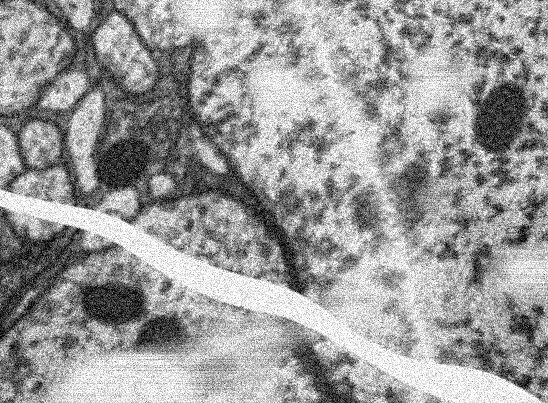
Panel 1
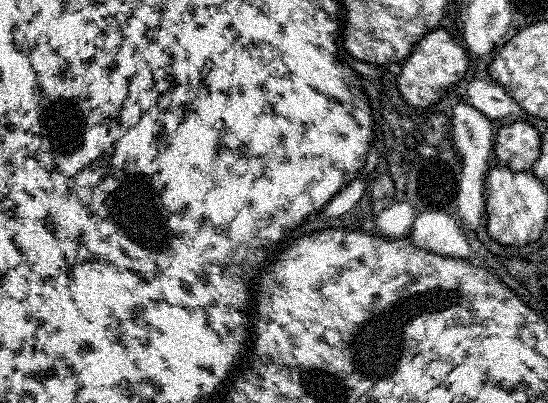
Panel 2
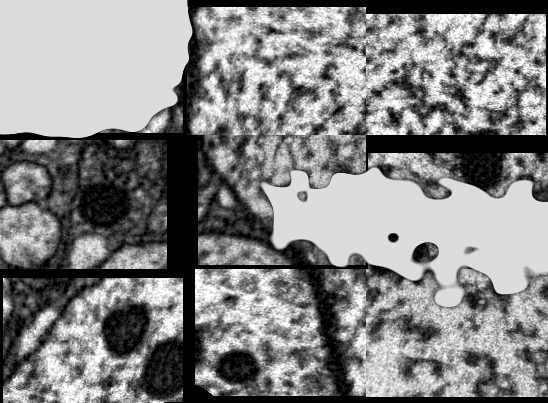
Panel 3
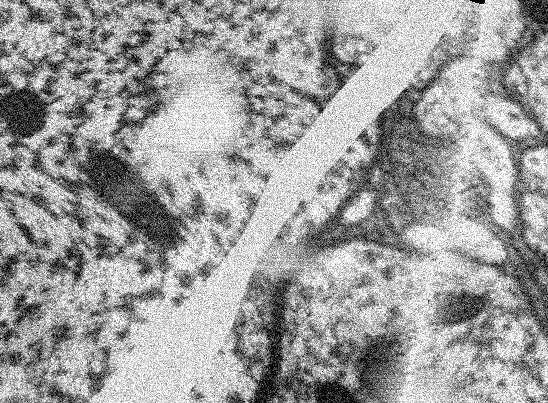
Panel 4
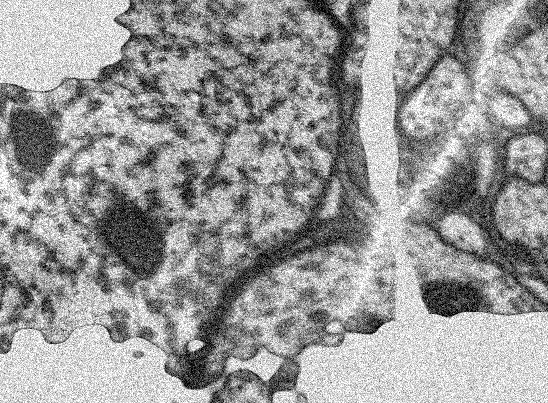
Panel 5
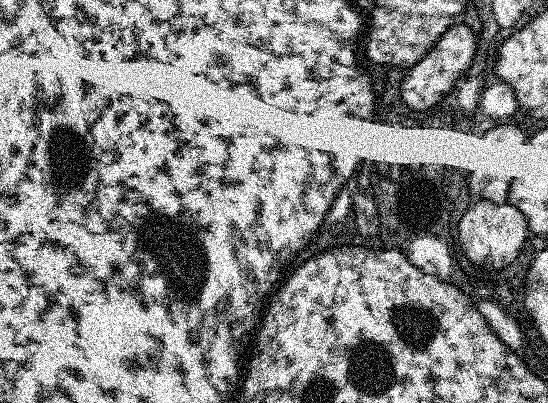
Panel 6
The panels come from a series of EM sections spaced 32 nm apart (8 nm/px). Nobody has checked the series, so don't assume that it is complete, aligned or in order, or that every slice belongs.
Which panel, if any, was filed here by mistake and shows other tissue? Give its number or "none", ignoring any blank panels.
none

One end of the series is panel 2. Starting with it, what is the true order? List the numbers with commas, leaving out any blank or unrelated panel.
2, 4, 1, 5, 6, 3

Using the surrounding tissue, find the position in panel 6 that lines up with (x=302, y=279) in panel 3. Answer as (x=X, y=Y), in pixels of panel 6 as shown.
(x=274, y=307)

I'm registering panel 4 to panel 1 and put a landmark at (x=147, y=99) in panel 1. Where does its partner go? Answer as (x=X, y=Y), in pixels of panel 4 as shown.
(x=425, y=143)

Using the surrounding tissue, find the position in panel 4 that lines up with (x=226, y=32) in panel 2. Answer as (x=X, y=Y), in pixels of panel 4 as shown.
(x=216, y=55)

